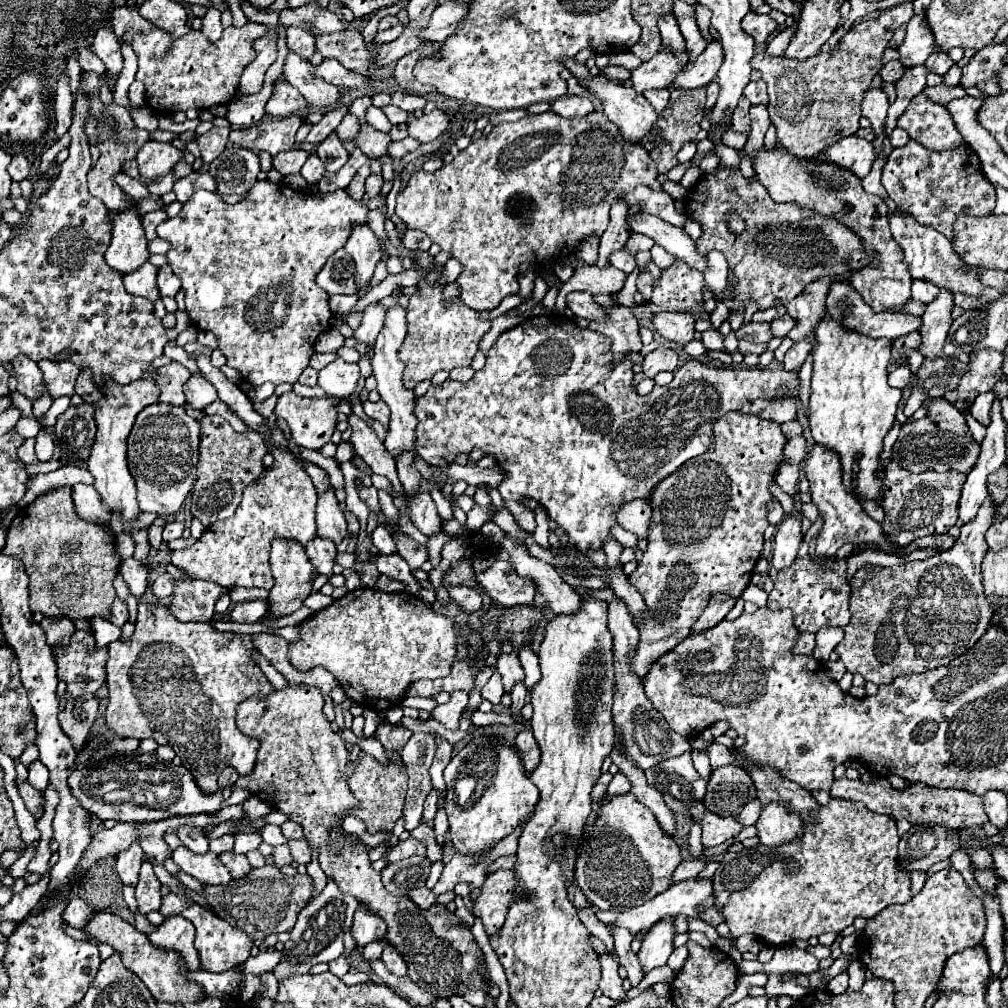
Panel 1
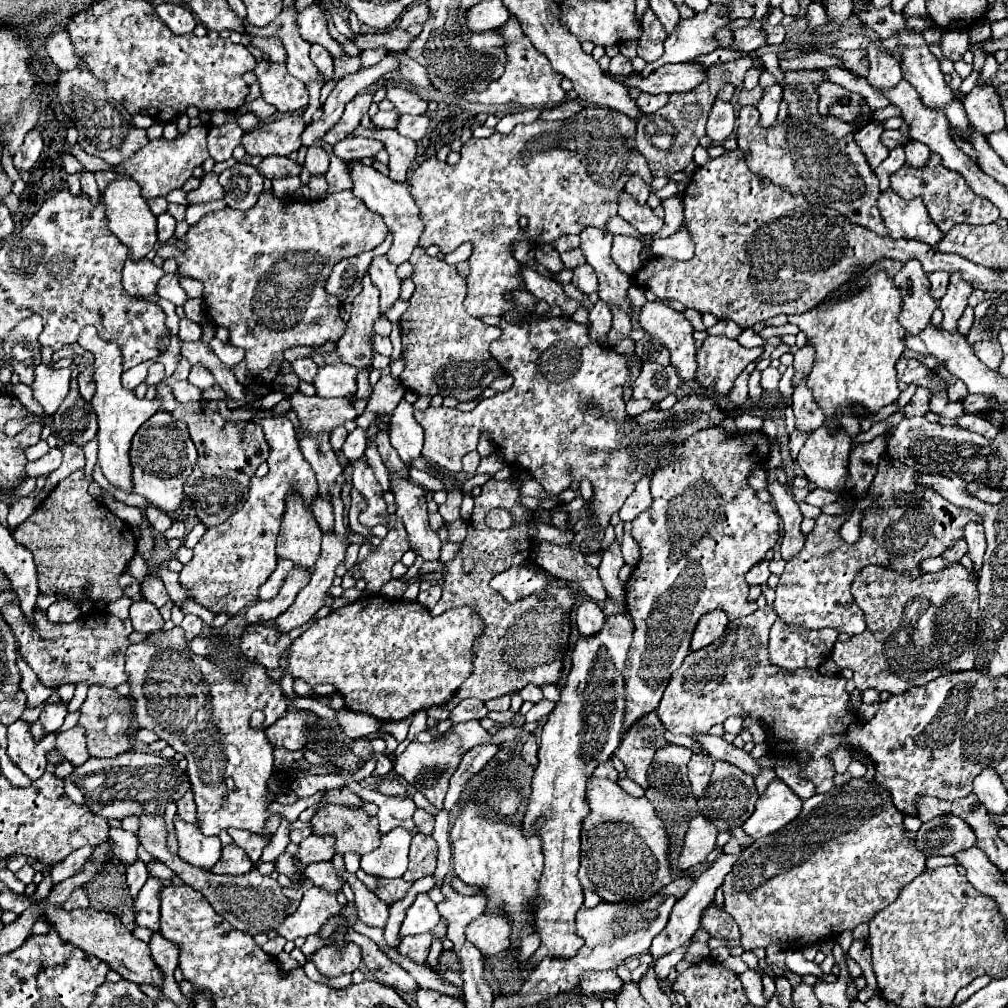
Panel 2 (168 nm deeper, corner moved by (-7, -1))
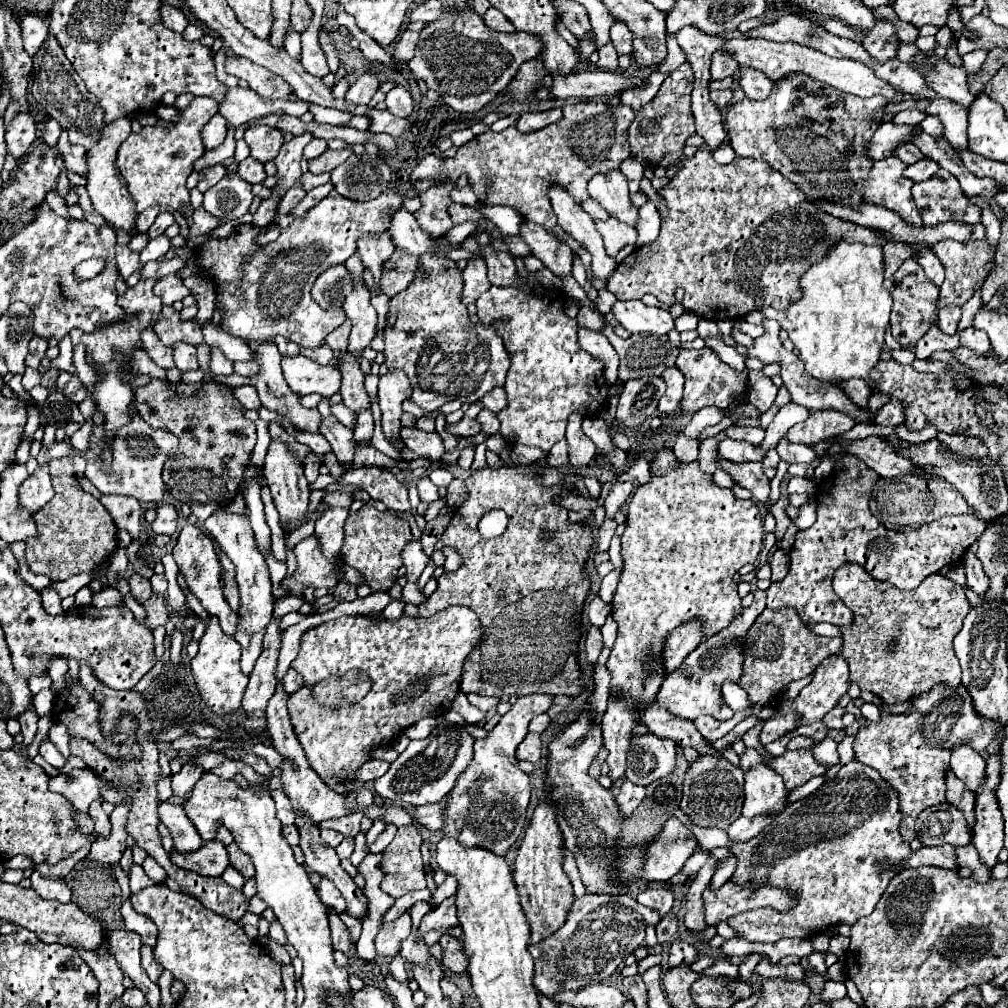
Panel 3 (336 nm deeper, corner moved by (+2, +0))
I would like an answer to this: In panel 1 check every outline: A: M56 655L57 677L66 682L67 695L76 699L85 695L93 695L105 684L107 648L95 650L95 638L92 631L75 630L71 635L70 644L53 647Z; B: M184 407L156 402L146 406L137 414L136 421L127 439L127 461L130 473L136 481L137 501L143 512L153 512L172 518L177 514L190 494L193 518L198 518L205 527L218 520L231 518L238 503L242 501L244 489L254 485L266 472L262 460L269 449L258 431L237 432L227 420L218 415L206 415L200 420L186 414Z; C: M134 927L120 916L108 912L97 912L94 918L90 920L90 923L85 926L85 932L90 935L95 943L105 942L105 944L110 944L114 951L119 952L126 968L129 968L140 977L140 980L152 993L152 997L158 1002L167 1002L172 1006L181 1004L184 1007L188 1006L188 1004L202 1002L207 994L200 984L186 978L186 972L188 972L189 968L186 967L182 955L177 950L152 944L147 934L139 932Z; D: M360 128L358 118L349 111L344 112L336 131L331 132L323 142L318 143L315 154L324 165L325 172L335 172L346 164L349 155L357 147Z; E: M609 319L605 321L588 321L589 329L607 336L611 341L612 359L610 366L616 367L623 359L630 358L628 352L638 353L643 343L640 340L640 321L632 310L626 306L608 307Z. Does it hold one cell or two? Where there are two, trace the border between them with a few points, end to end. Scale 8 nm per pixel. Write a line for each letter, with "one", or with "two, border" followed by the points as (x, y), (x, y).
A: one
B: two, border (199, 420), (200, 447), (198, 449), (197, 475), (190, 493)
C: one
D: two, border (336, 131), (337, 137), (349, 154)
E: one

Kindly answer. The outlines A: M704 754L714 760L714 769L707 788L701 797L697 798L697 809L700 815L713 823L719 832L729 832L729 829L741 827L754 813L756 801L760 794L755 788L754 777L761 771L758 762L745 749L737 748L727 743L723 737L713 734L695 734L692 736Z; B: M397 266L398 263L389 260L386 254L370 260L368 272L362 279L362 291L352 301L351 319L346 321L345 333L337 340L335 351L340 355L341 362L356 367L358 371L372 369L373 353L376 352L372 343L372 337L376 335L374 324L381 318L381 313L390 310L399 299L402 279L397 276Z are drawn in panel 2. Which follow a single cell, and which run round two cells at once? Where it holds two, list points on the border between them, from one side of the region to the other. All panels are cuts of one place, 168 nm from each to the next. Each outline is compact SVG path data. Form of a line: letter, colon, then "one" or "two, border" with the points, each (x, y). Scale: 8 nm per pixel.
A: two, border (714, 760), (724, 760), (735, 764), (753, 777)
B: two, border (367, 272), (372, 284), (377, 289), (379, 310), (381, 312)

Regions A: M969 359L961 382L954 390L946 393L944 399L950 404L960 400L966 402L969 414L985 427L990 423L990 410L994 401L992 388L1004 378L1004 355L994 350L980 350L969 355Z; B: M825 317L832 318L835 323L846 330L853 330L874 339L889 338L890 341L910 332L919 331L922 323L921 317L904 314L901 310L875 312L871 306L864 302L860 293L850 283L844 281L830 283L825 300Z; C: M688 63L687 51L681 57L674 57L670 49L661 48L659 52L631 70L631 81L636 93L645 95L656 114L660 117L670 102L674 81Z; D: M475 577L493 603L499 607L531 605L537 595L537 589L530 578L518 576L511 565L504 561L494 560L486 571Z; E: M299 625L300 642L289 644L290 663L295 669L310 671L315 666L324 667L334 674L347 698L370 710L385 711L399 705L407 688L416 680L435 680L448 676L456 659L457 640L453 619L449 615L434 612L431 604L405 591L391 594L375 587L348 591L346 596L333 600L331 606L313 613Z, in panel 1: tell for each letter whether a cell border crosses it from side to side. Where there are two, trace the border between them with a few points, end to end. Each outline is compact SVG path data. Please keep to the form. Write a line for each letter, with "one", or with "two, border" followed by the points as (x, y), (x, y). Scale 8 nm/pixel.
A: two, border (991, 391), (983, 391), (969, 407)
B: one
C: two, border (670, 88), (649, 89), (645, 94)
D: one
E: one

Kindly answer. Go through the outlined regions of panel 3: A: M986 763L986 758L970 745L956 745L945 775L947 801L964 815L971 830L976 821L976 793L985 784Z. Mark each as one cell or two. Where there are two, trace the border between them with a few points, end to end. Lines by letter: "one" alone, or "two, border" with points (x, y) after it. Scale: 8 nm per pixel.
A: two, border (949, 769), (962, 782), (975, 793)

